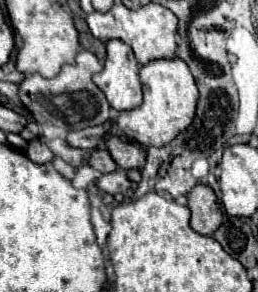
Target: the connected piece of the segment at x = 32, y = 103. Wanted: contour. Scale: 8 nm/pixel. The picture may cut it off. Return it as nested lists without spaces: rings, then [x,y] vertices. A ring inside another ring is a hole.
[[[81,49],[81,53],[75,58],[75,65],[63,65],[61,67],[61,71],[59,71],[59,75],[55,75],[53,79],[45,79],[45,77],[41,77],[39,73],[29,73],[23,74],[25,75],[25,81],[19,85],[19,99],[21,99],[21,103],[25,105],[25,109],[29,111],[29,113],[37,113],[37,115],[41,115],[47,123],[53,123],[53,125],[59,125],[59,127],[63,127],[63,129],[69,129],[69,131],[79,131],[79,129],[85,129],[85,127],[93,127],[93,125],[101,125],[103,121],[107,121],[109,119],[109,115],[111,115],[111,105],[109,105],[109,101],[107,101],[107,97],[103,95],[103,91],[91,81],[91,77],[95,75],[95,73],[99,73],[103,67],[101,67],[101,63],[97,61],[97,57],[91,53],[91,51],[82,51],[86,49]]]

